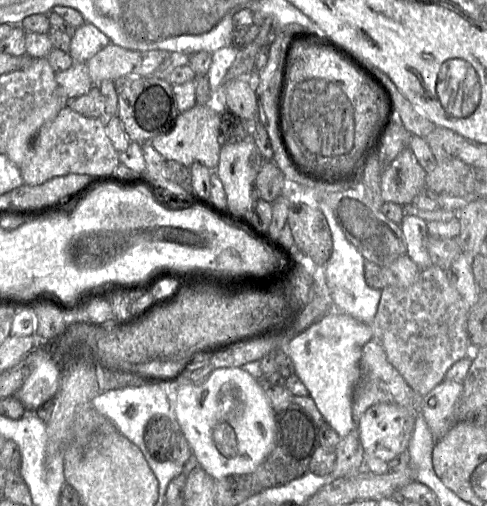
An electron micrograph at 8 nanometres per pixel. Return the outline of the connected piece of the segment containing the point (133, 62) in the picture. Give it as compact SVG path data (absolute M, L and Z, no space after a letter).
M108 44L86 64L93 86L124 76L154 77L157 68L170 55L167 51L131 51Z

